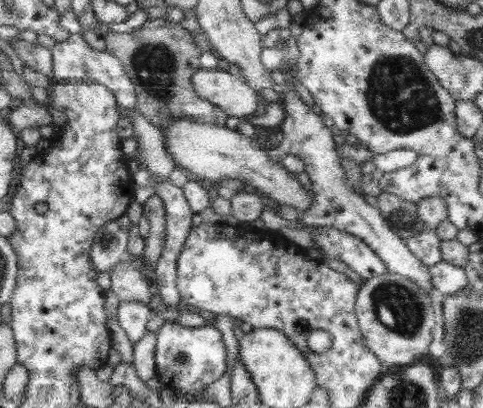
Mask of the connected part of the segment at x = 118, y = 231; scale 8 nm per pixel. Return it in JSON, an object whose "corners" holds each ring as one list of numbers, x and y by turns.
{"corners":[[128,216,106,224,98,233,92,245,92,264,96,264,98,272,109,272,120,261,129,258,127,248,130,240,131,223]]}

